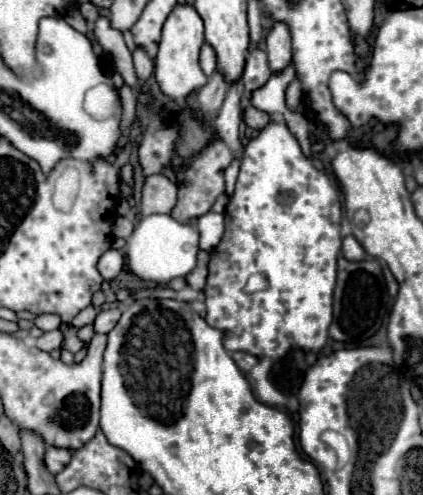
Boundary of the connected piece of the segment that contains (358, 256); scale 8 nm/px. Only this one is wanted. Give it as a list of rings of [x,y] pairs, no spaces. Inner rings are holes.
[[[345,236],[343,242],[341,242],[341,254],[347,258],[347,260],[363,260],[365,258],[365,250],[363,246],[355,240],[355,236]]]

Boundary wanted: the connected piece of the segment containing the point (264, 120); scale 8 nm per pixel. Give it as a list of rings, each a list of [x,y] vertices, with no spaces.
[[[253,106],[247,108],[247,114],[245,114],[247,126],[251,126],[255,130],[261,130],[261,128],[265,128],[265,124],[269,124],[269,120],[271,120],[271,116],[267,112],[261,112],[261,110],[253,108]]]

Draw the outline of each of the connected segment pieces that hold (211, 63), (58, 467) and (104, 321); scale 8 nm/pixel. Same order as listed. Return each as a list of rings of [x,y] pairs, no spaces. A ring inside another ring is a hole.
[[[209,44],[201,46],[201,68],[203,68],[205,76],[211,76],[217,70],[217,58],[215,58],[215,52]]]
[[[55,446],[45,448],[45,466],[51,474],[59,474],[69,464],[69,460],[71,460],[71,450]]]
[[[107,308],[107,310],[99,312],[99,316],[93,322],[95,332],[103,332],[103,334],[111,332],[115,328],[115,324],[117,324],[119,318],[121,318],[121,310],[119,308]]]

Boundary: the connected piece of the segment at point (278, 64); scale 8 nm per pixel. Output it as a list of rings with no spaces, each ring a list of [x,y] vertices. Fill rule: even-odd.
[[[281,22],[273,24],[267,34],[267,56],[271,72],[281,72],[291,64],[291,34]]]

